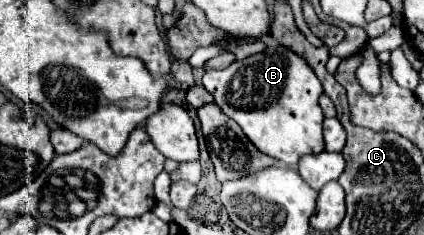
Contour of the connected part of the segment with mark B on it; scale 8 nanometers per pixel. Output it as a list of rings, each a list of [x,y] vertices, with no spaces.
[[[279,46],[263,54],[237,60],[223,70],[207,70],[203,86],[213,94],[215,104],[233,118],[245,136],[267,156],[295,166],[303,154],[325,150],[321,124],[323,112],[317,104],[323,88],[305,60],[295,52]]]

